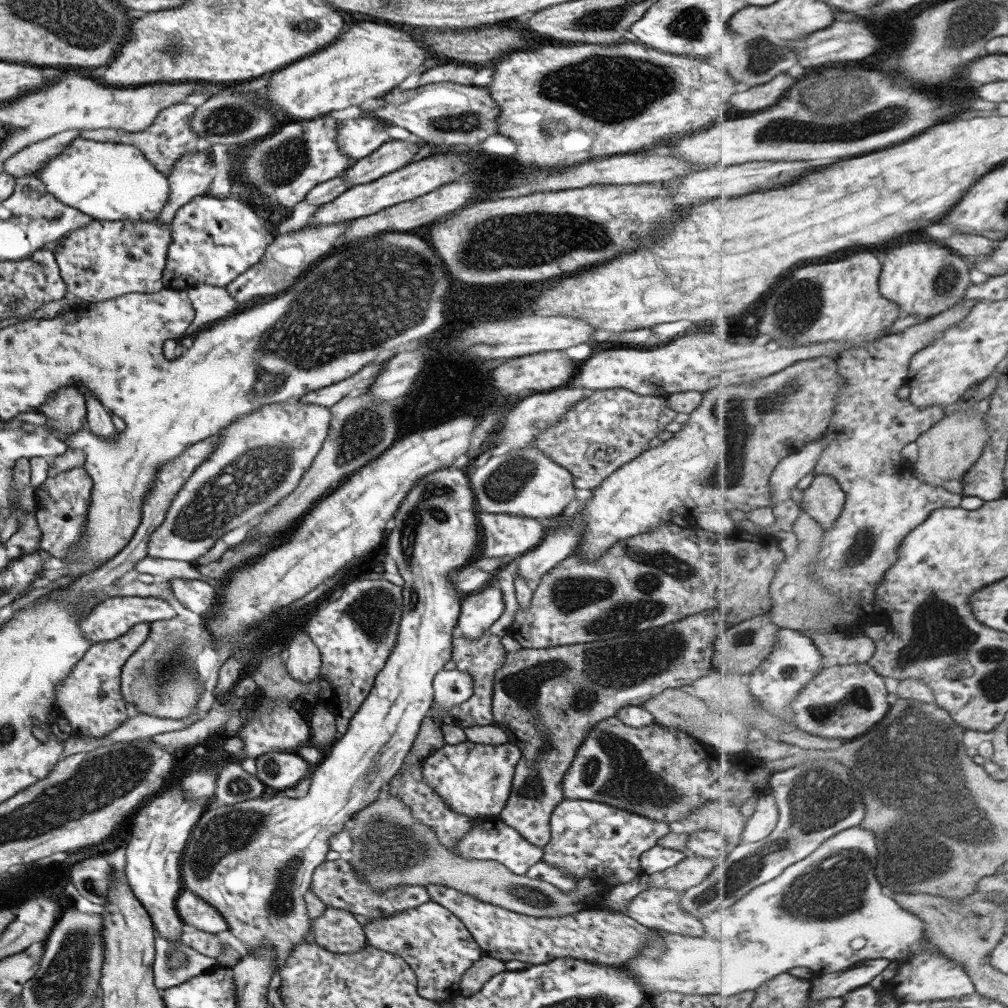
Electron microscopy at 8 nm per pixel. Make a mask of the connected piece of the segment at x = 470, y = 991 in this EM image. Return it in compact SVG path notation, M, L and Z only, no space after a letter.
M484 954L462 976L459 984L461 995L464 997L474 996L481 990L487 980L503 971L506 971L505 962L490 958Z

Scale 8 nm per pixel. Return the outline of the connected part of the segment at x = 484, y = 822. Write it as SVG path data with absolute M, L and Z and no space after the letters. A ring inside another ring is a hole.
M499 815L477 817L476 824L457 844L457 852L467 859L498 861L515 875L526 875L533 864L543 860L543 848L530 844L517 830L504 824Z

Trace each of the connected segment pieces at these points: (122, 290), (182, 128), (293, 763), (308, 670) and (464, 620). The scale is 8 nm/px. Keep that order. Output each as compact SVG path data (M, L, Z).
M93 219L90 224L71 230L62 238L63 244L54 250L55 260L60 269L60 276L67 284L67 292L81 298L86 304L112 300L132 292L152 294L164 289L163 270L167 252L173 238L169 224L150 221L118 220L114 222Z
M179 103L168 107L158 113L158 117L154 119L154 123L142 132L126 132L120 129L98 129L81 131L80 138L84 140L95 140L96 142L124 143L131 144L142 151L142 154L152 162L158 172L168 176L174 163L186 153L193 153L197 150L197 142L199 137L191 129L189 125L197 108L192 104Z
M269 752L256 759L259 777L266 787L277 790L296 787L310 774L311 765L300 754Z
M305 631L292 636L283 657L288 674L298 682L316 683L321 669L321 654Z
M494 581L482 591L470 594L466 600L462 600L457 625L464 638L480 638L500 618L505 609L503 596Z

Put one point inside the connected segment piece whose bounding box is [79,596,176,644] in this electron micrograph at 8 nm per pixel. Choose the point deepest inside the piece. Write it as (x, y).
(111, 618)

